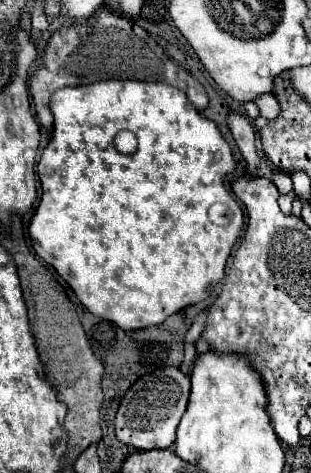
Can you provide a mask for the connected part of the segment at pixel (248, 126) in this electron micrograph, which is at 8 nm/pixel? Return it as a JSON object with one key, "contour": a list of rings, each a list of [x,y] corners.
{"contour":[[[229,113],[227,125],[231,129],[231,135],[233,135],[241,155],[245,157],[245,161],[249,165],[249,175],[257,175],[259,155],[257,155],[257,149],[255,149],[255,129],[253,129],[253,123],[245,115]]]}

